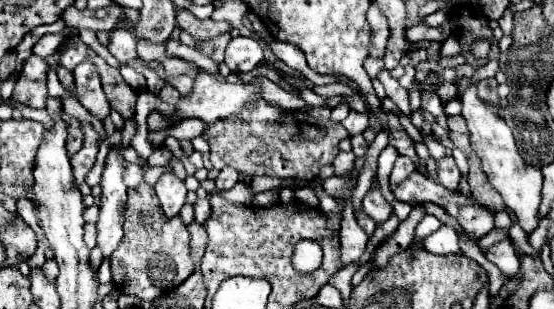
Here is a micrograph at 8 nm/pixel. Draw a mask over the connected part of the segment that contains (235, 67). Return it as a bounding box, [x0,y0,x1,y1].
[225,36,263,72]

